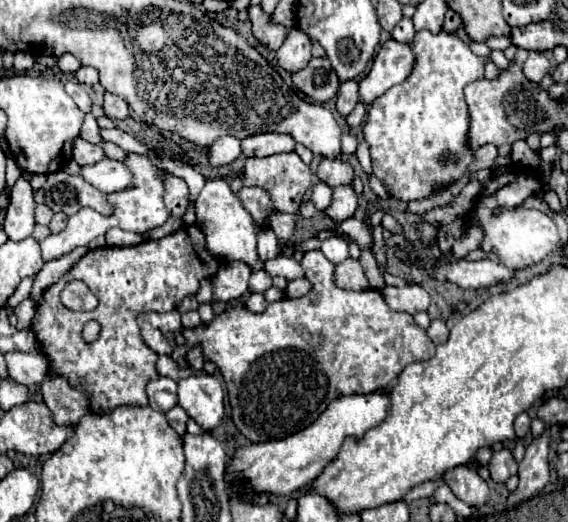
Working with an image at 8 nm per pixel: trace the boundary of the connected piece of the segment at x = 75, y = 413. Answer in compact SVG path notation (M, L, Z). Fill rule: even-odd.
M46 375L42 383L42 395L48 409L52 409L56 425L60 427L74 425L84 413L90 411L90 401L64 377Z

